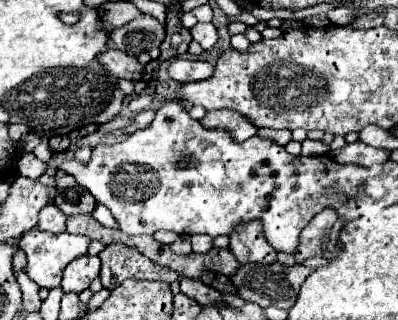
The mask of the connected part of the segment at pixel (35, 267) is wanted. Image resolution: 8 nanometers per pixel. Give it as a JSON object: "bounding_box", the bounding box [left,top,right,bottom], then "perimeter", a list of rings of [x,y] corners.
{"bounding_box":[19,229,89,287],"perimeter":[[[39,229],[27,231],[19,247],[27,255],[27,267],[23,269],[39,287],[57,287],[61,283],[63,269],[69,261],[87,253],[89,239],[71,233],[47,233]]]}

